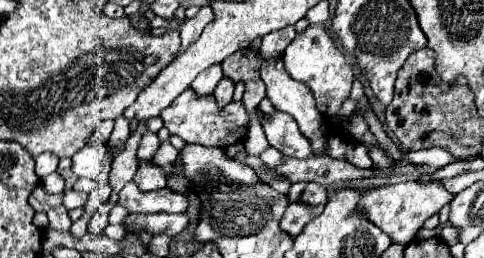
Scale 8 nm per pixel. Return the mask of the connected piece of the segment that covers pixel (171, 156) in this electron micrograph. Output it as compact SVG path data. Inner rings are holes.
M161 142L157 154L153 156L153 162L155 162L157 166L161 166L163 172L171 172L173 164L177 162L177 156L179 156L179 152L177 152L169 142Z

